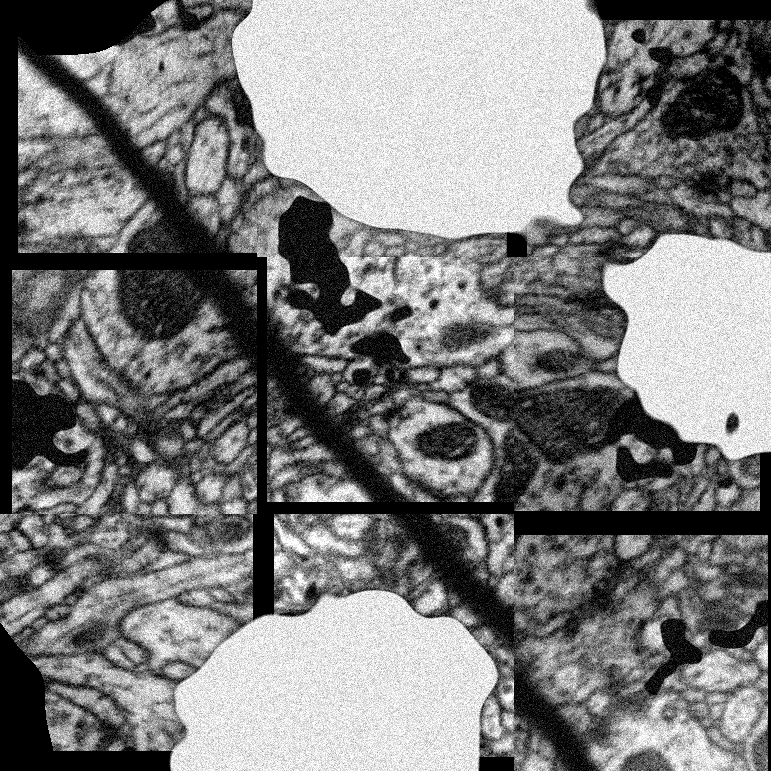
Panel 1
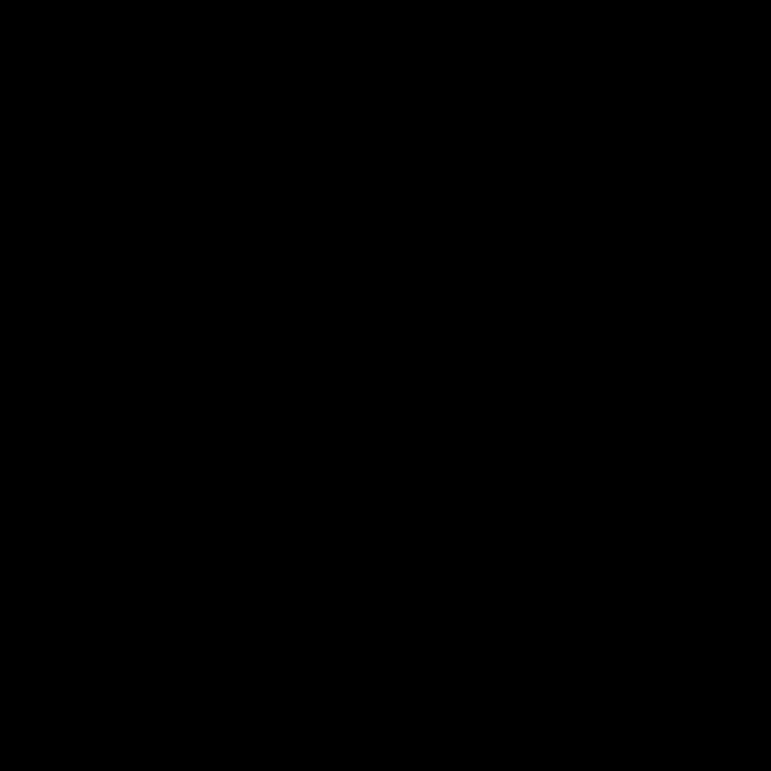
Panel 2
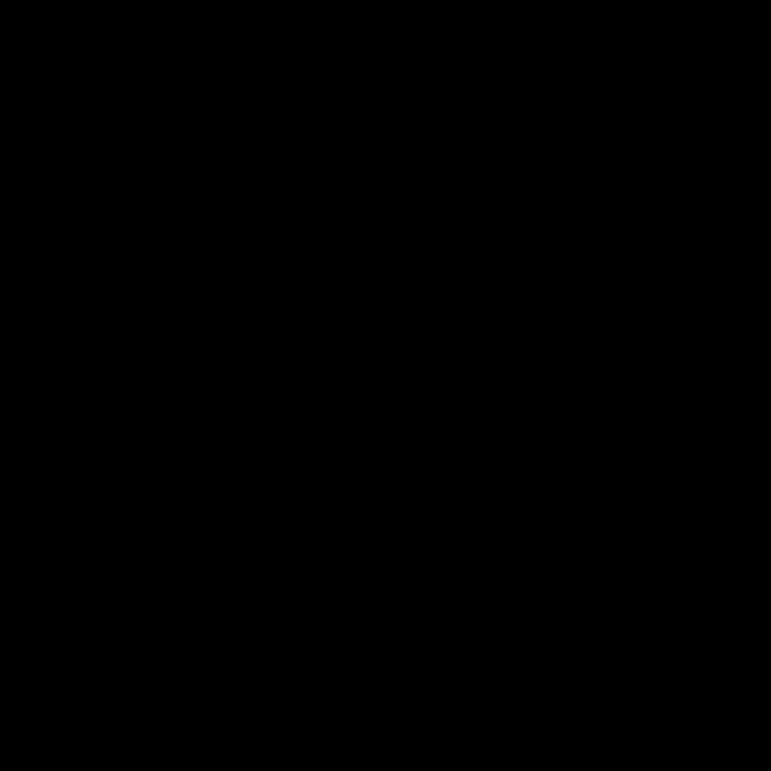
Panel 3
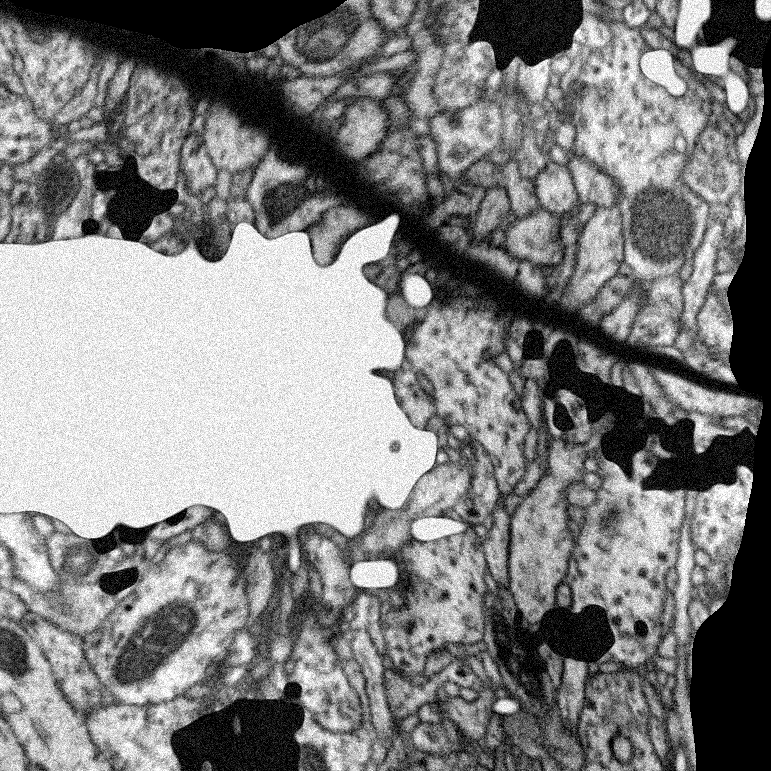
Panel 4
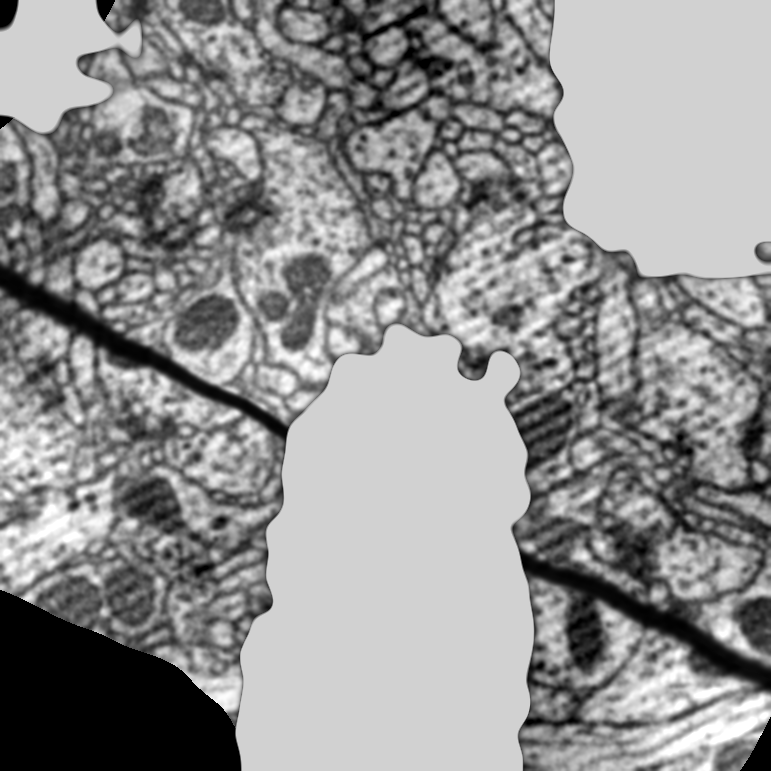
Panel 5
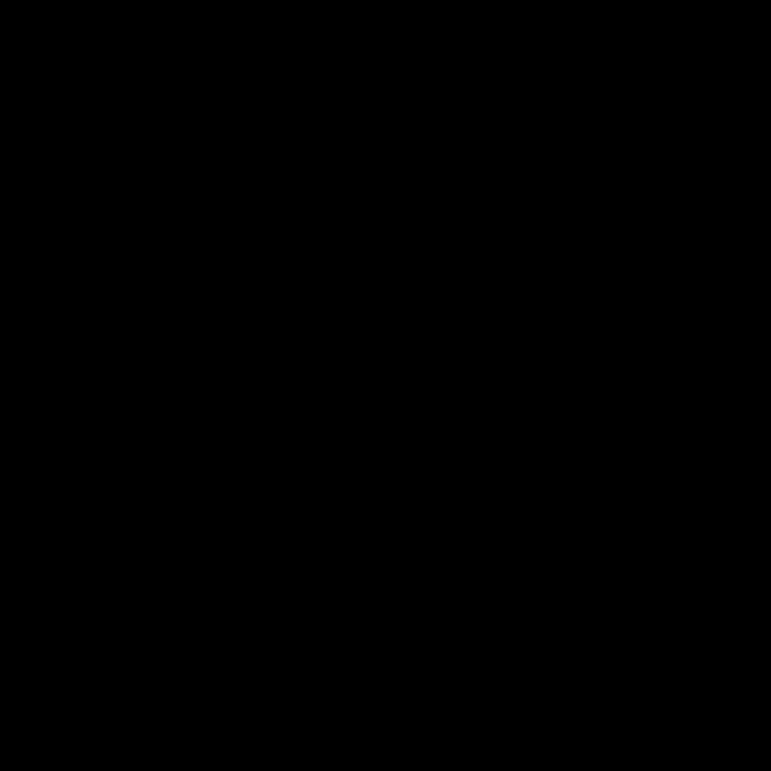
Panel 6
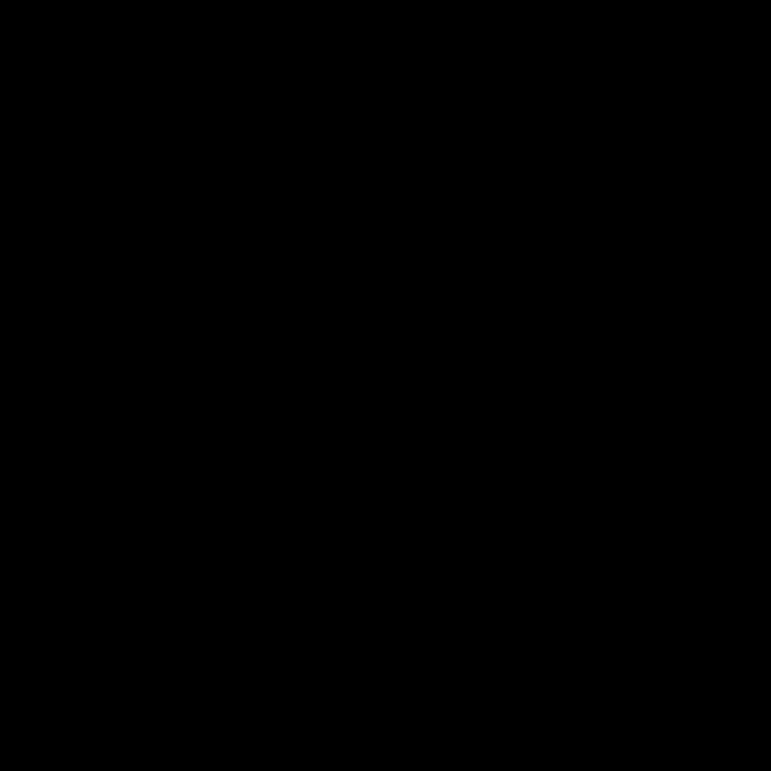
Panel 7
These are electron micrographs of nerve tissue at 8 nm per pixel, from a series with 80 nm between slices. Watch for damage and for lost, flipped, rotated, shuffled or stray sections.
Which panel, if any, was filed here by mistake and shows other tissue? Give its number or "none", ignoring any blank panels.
none

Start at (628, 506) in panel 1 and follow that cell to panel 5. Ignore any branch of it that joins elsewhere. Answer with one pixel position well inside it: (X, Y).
(232, 145)

